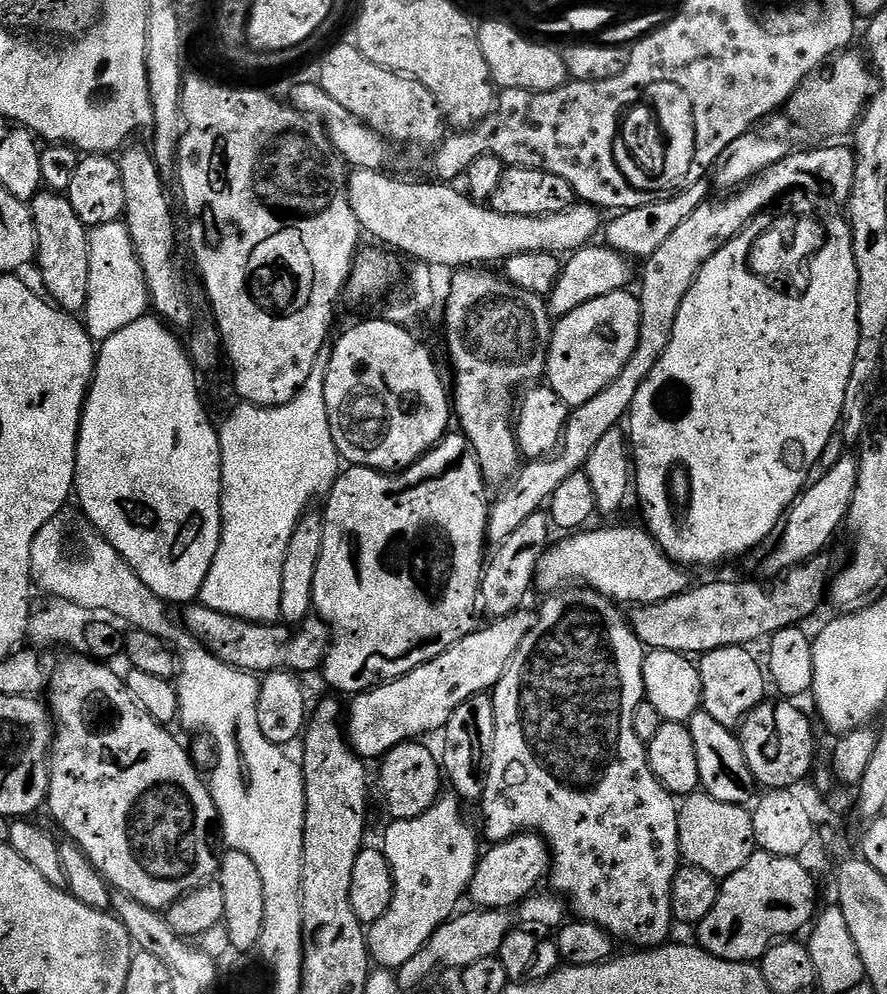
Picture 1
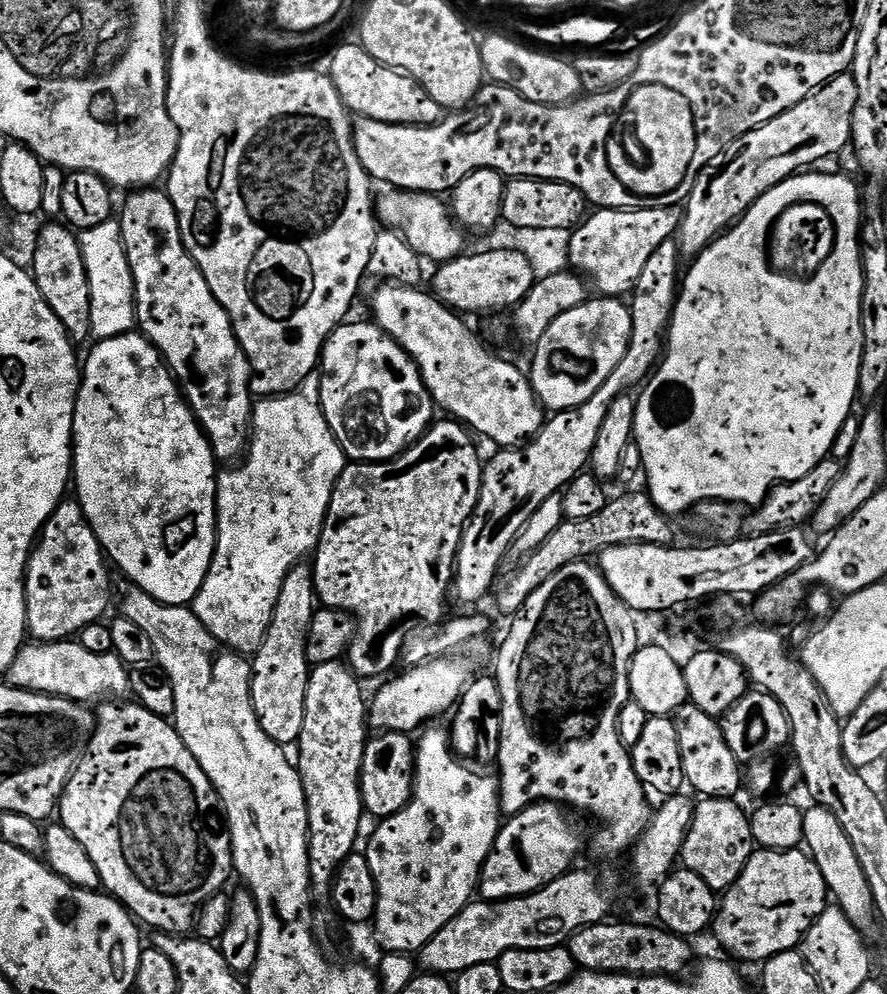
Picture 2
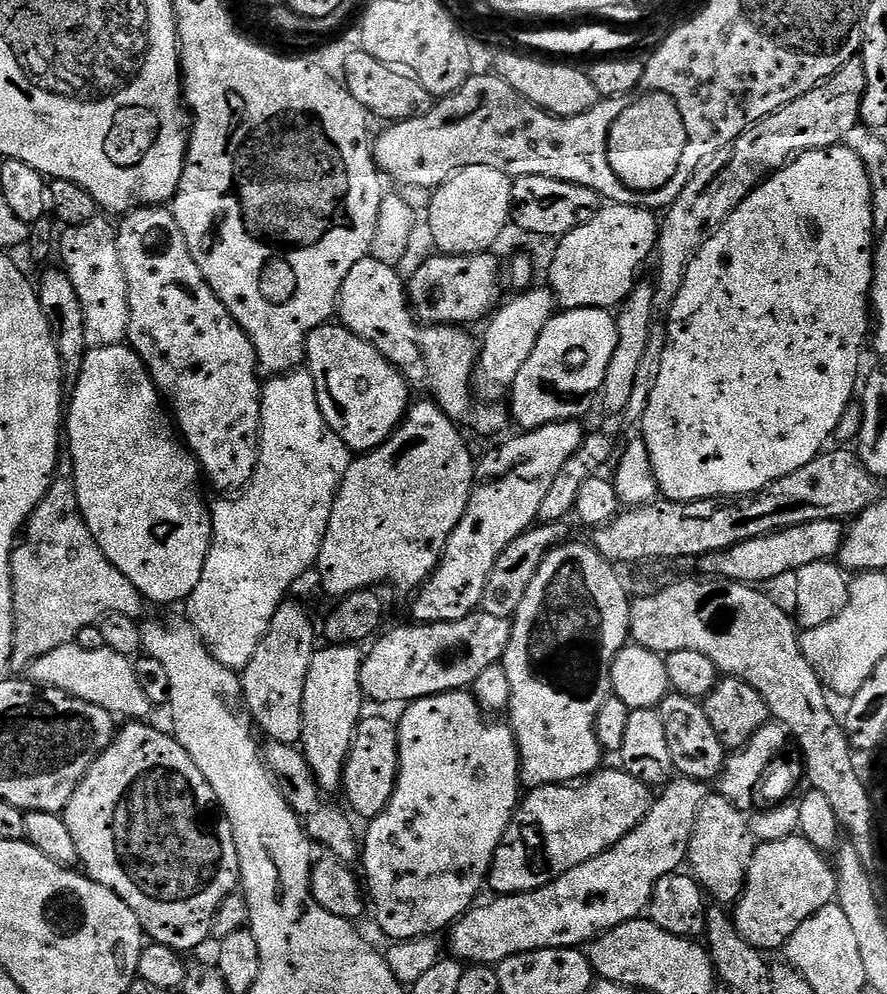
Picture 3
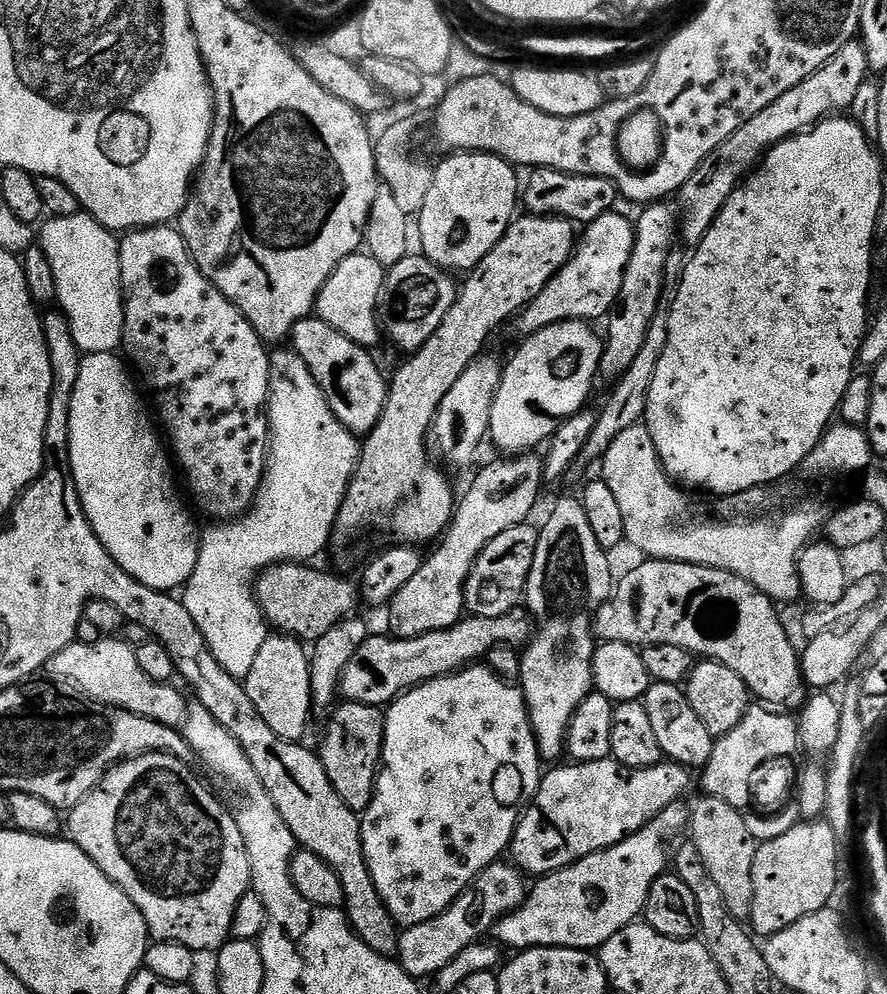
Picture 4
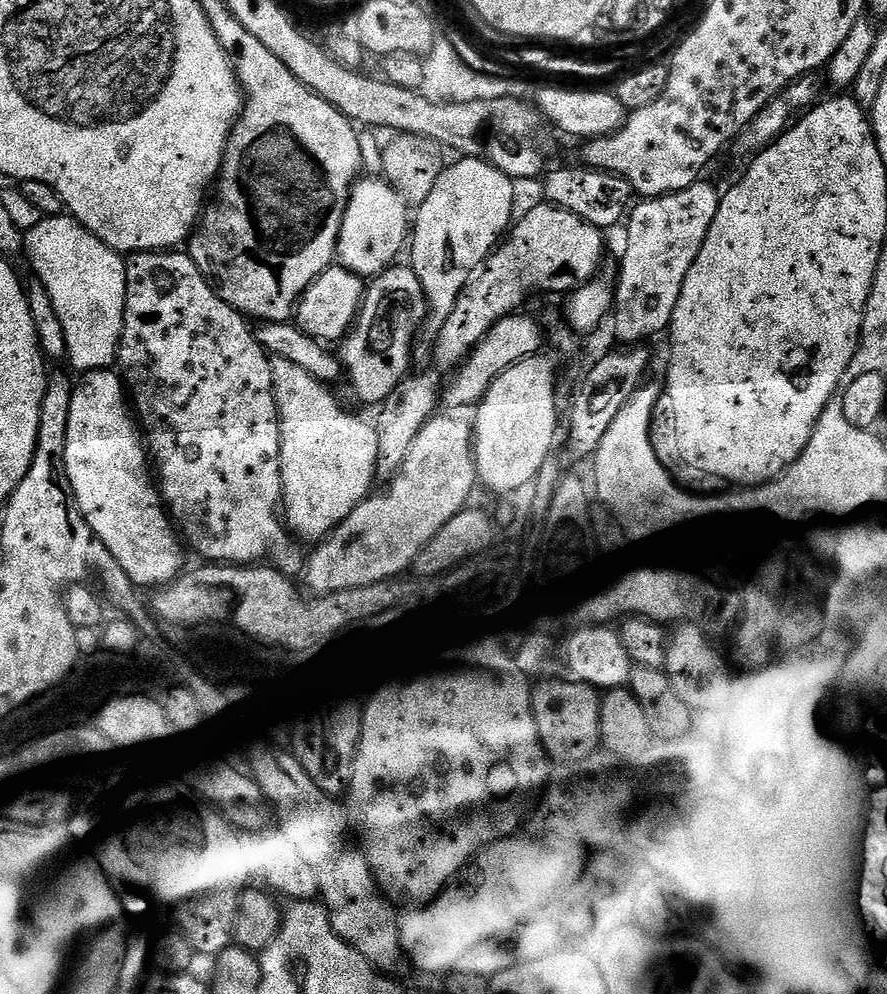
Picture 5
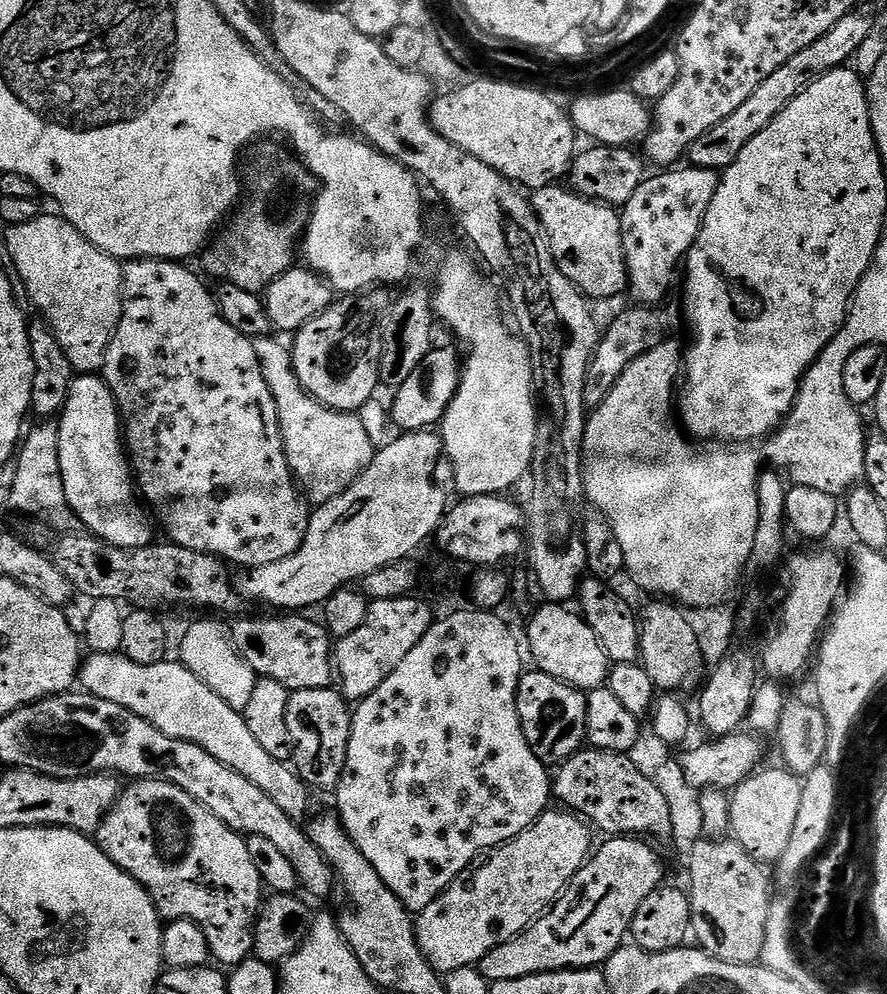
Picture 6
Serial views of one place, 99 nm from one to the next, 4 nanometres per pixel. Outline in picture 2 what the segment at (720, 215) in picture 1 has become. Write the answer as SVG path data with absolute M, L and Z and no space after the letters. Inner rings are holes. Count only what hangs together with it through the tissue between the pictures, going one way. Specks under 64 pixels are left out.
M675 239L662 242L662 246L650 254L642 274L638 274L636 287L630 293L632 337L628 349L622 362L618 362L614 374L602 382L598 394L594 394L594 398L586 398L582 406L549 415L544 421L543 430L531 440L515 448L497 451L497 456L484 464L478 506L468 519L456 555L455 599L457 596L464 604L476 604L488 591L493 591L497 583L496 571L504 556L506 560L509 555L514 538L522 526L526 526L530 514L534 514L534 510L538 510L546 498L563 493L564 487L589 467L594 442L598 442L598 430L602 430L602 422L614 398L639 389L652 375L666 351L665 336L672 323L678 281L682 276L680 263L680 245Z

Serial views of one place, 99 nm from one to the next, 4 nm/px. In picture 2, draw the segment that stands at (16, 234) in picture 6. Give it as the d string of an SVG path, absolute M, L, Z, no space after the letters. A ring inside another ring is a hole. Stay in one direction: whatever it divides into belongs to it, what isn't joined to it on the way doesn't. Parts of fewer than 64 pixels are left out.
M119 219L102 222L102 226L85 228L79 233L80 250L90 282L90 326L96 340L124 336L137 327L136 291L130 274L130 262L122 242Z

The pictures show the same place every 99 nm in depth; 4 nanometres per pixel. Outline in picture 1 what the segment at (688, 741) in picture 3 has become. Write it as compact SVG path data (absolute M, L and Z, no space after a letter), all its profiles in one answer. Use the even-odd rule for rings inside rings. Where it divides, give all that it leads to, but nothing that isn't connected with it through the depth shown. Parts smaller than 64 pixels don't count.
M702 710L687 721L687 726L690 738L694 738L694 751L698 753L698 774L703 791L718 798L718 802L747 805L757 795L758 785L746 762L739 735L733 729L714 722L714 718L710 718L710 714Z

